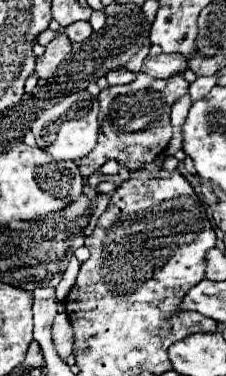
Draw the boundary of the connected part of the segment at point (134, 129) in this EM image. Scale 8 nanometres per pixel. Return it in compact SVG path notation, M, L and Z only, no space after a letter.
M139 73L137 81L129 85L107 87L99 93L99 141L87 157L79 161L79 171L83 177L95 173L105 161L117 159L129 169L139 169L143 163L151 163L157 155L161 155L171 141L171 121L169 113L173 103L187 93L189 83L183 73L177 73L169 79L155 79L147 73Z

